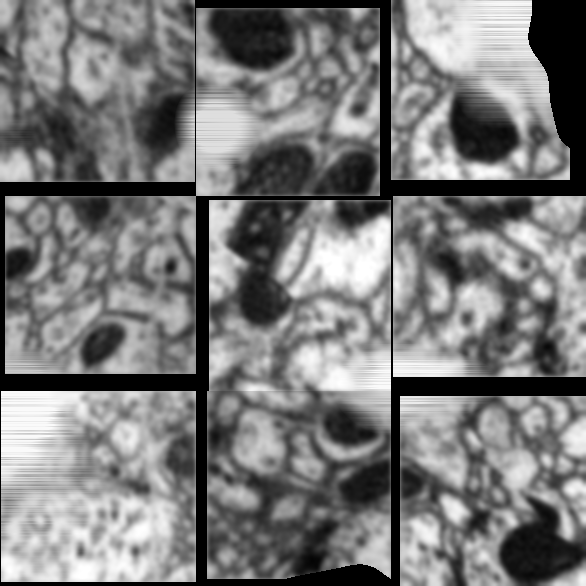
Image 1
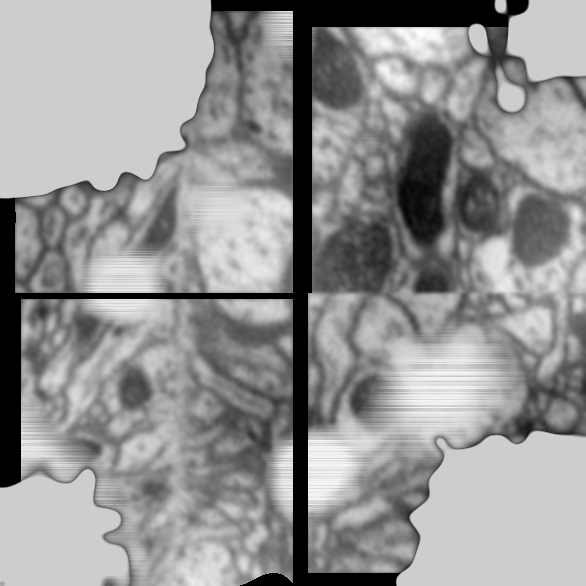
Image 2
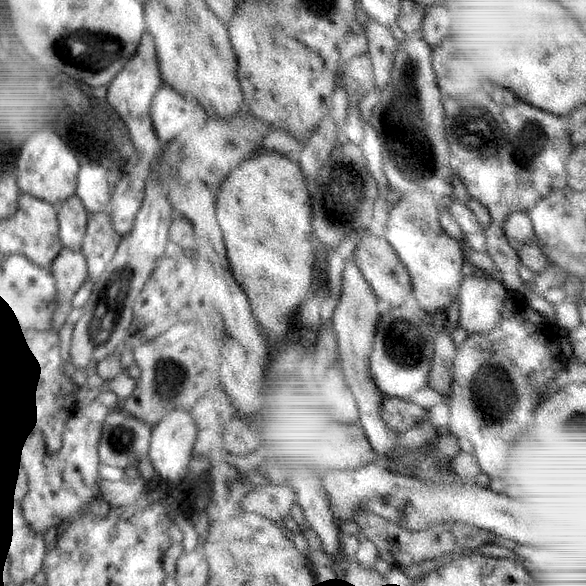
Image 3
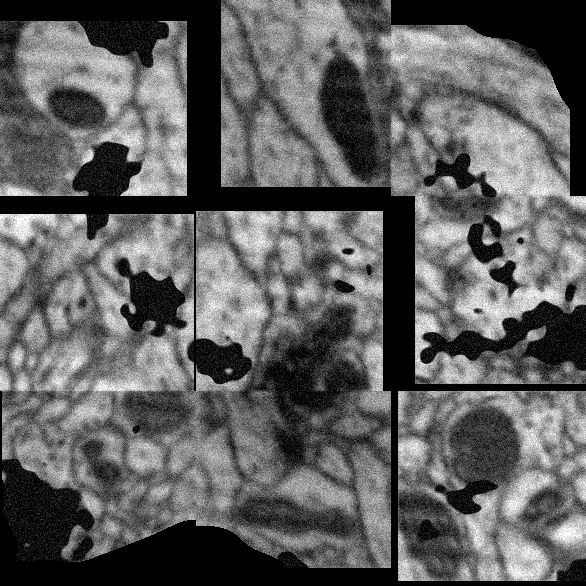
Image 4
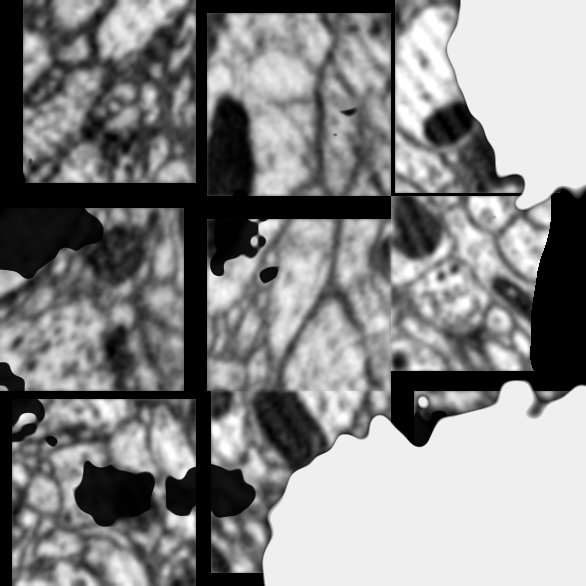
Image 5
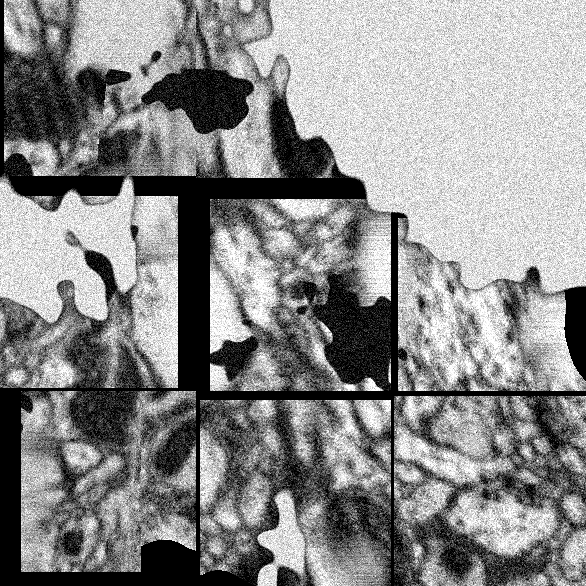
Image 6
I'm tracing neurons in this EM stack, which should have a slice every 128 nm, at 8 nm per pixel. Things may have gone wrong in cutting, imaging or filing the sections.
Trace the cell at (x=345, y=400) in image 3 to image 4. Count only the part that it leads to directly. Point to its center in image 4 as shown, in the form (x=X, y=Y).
(x=332, y=460)

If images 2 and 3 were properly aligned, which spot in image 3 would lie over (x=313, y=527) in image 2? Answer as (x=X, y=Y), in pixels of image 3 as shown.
(x=371, y=482)

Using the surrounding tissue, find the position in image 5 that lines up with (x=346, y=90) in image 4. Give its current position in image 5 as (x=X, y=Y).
(x=223, y=128)

